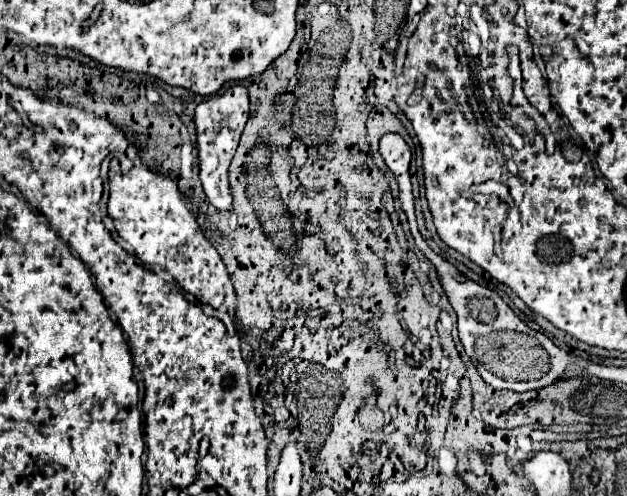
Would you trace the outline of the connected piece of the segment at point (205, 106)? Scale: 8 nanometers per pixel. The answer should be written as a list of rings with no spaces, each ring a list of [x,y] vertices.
[[[236,84],[228,88],[222,94],[212,96],[210,100],[204,100],[196,108],[196,130],[198,130],[198,152],[200,152],[200,180],[204,186],[204,192],[212,206],[218,210],[230,210],[232,208],[232,196],[228,188],[228,166],[234,158],[234,152],[240,142],[240,134],[244,130],[244,124],[250,116],[250,100],[248,90],[242,84]]]

